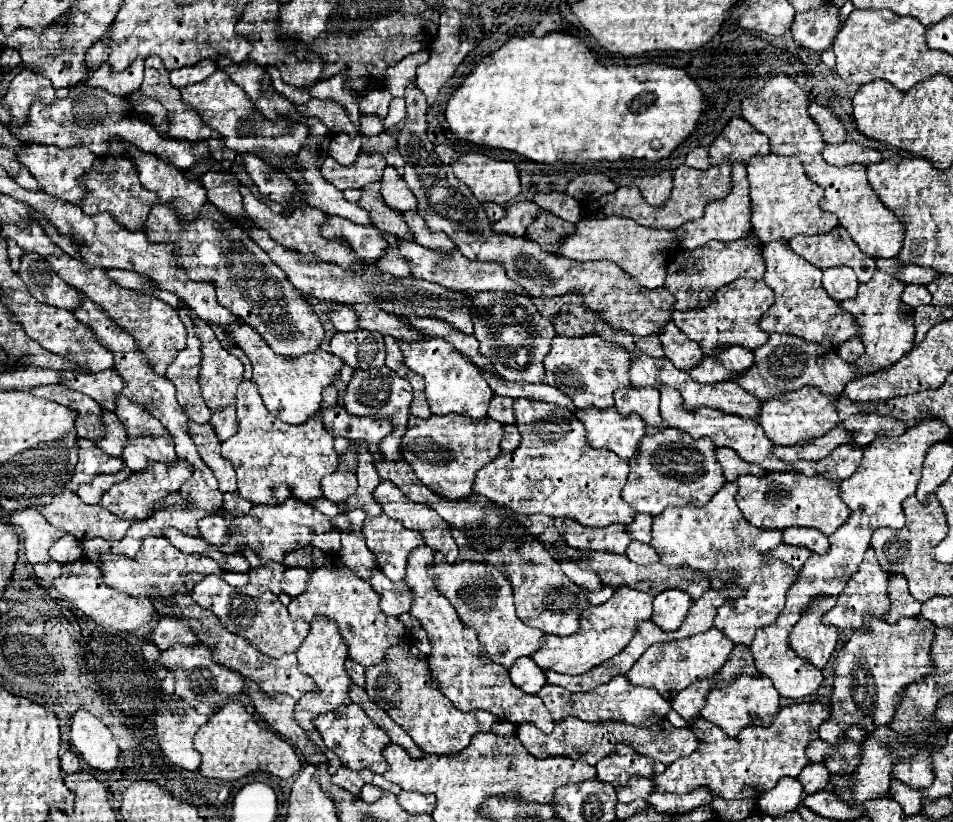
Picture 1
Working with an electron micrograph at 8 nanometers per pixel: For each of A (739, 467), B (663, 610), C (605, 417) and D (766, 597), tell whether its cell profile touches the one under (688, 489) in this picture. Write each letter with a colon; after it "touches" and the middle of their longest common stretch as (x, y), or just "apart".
A: touches (719, 464)
B: apart
C: touches (637, 447)
D: touches (691, 505)

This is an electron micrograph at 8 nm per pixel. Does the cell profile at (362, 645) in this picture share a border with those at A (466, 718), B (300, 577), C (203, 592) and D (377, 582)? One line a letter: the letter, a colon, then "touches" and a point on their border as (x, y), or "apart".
A: touches (387, 652)
B: touches (306, 588)
C: touches (295, 619)
D: touches (379, 601)

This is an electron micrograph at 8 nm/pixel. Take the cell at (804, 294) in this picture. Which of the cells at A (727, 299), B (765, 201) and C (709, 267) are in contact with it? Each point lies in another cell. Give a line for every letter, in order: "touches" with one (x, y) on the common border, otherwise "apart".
A: touches (768, 308)
B: touches (776, 240)
C: touches (763, 260)

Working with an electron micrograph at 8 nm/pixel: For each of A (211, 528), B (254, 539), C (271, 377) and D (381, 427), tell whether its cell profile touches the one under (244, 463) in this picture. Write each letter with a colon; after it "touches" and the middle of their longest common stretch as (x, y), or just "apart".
A: apart
B: touches (299, 499)
C: touches (273, 413)
D: touches (324, 426)

